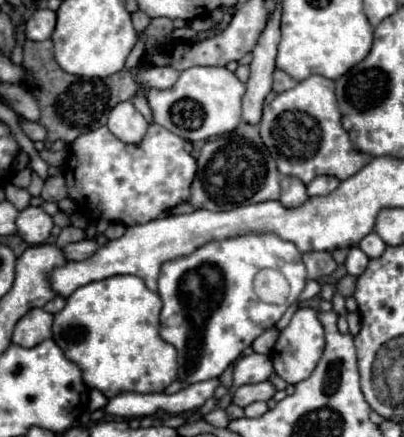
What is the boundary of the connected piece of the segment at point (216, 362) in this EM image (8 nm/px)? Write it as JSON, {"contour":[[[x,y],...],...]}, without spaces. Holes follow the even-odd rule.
{"contour":[[[272,233],[212,241],[188,257],[164,263],[158,279],[162,299],[160,335],[178,351],[178,379],[198,383],[222,375],[258,335],[274,327],[286,309],[298,302],[304,285],[306,267],[300,251]],[[266,267],[280,271],[288,279],[290,291],[284,305],[264,303],[252,289],[254,275]]]}

